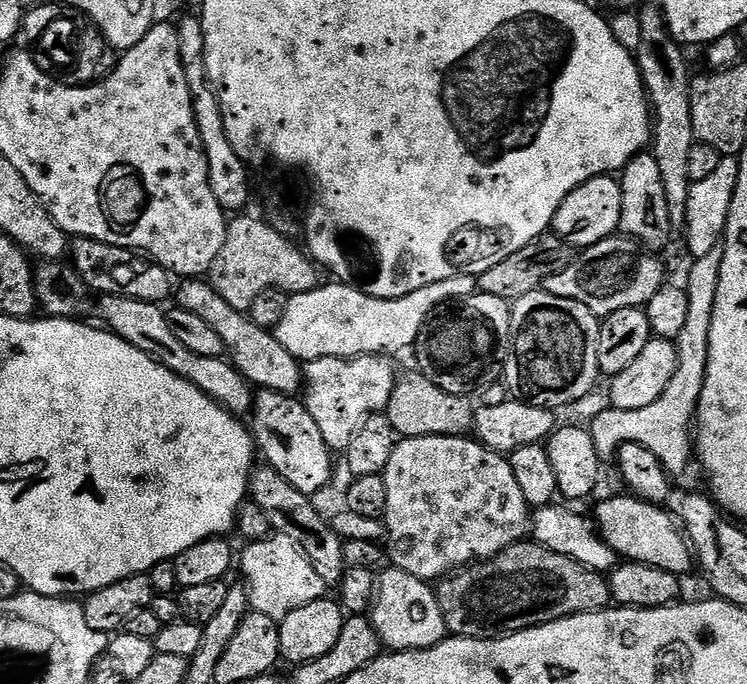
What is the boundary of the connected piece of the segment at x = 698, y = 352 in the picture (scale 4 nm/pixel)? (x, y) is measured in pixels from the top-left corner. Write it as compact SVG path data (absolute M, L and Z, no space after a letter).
M718 247L710 250L710 254L695 257L691 261L692 269L688 272L688 284L686 283L690 310L687 311L686 327L684 327L682 334L678 334L678 338L674 341L678 350L678 368L676 373L672 375L670 383L666 386L660 398L654 403L649 404L649 406L645 406L645 408L639 410L618 410L611 406L605 407L604 412L598 414L590 423L594 446L598 450L600 457L615 457L618 449L623 444L638 444L646 446L662 462L669 475L676 476L676 474L682 474L687 470L688 462L689 460L691 462L694 456L696 406L705 382L706 361L708 360L708 351L710 350L710 318L714 318L714 298L718 298L718 278L722 270L723 253L723 247Z

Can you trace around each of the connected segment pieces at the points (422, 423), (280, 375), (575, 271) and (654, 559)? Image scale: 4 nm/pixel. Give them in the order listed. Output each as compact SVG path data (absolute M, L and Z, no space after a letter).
M419 370L408 372L397 379L390 394L386 415L394 426L397 437L422 438L423 436L468 436L474 428L474 404L467 396L450 394Z
M188 278L181 284L184 285L178 288L179 307L190 314L198 314L198 318L214 326L224 342L224 350L231 363L235 364L249 384L266 392L282 392L287 396L301 391L305 383L301 361L296 360L294 354L290 354L290 350L286 350L286 346L282 346L282 342L278 342L269 329L255 324L247 312L234 310L234 306L230 306L230 302L226 302L226 298L222 298L222 294L218 294L218 290L207 279Z
M613 234L583 249L566 270L550 274L542 288L554 294L554 298L570 298L586 306L598 318L614 314L614 310L644 308L666 282L664 264L656 256L659 255L655 251L645 248L631 236Z
M623 495L602 501L594 515L596 530L608 543L610 550L614 550L621 561L645 564L648 568L666 570L681 578L687 577L687 572L694 568L692 546L676 517L667 507L651 504L639 496Z

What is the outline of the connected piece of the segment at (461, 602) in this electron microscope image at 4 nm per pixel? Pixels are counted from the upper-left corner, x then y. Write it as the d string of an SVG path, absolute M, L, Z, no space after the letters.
M521 542L498 553L493 560L469 564L443 577L435 585L435 590L449 633L453 637L470 640L491 640L567 616L602 612L613 603L605 573L582 566L574 562L574 558L566 558L566 554L554 554L554 550L546 550L535 542Z

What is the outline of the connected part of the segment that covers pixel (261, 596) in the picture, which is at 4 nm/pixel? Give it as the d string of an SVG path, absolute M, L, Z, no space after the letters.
M273 534L264 540L253 540L245 548L248 549L241 560L239 557L238 568L244 571L242 580L248 590L251 611L261 612L266 618L279 622L286 614L298 610L298 606L325 599L326 585L318 578L318 570L314 570L306 550L302 550L294 538Z

